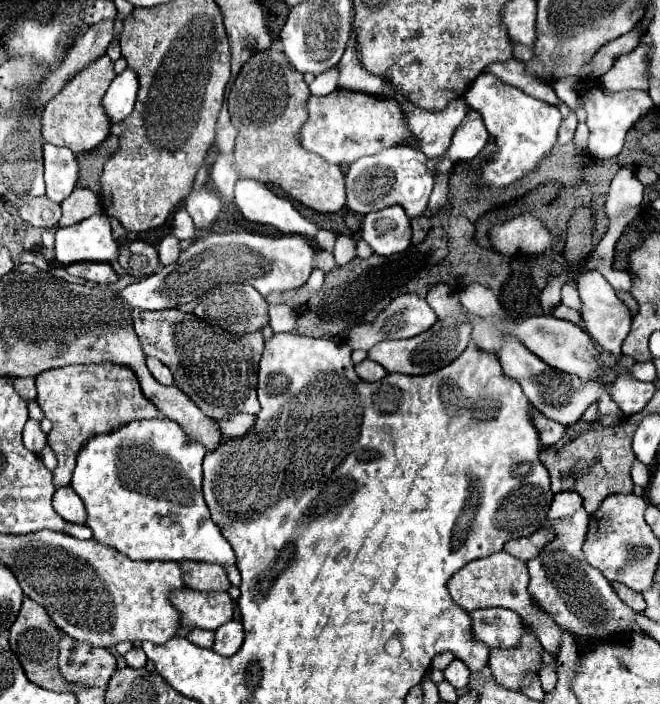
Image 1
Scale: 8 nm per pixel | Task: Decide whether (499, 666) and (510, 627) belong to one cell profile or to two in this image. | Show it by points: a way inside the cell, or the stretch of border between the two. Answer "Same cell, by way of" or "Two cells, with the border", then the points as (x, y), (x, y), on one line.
Two cells, with the border (489, 649), (497, 647), (513, 648), (514, 646), (516, 646), (516, 644), (518, 644), (518, 642), (520, 641), (520, 638), (523, 636), (525, 624)

